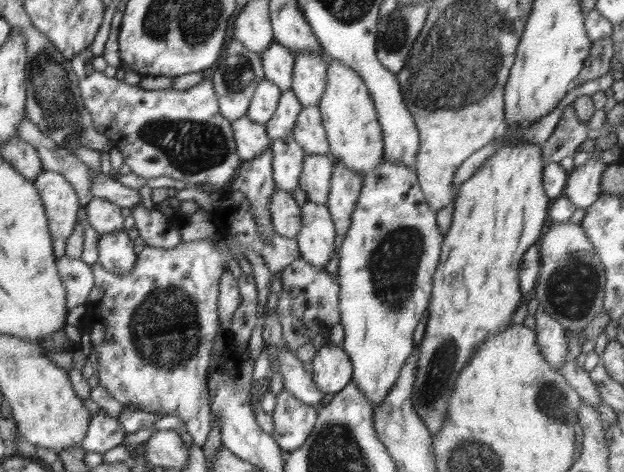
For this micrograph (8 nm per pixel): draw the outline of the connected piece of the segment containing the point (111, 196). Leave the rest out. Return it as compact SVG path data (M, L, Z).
M91 169L91 174L94 177L90 190L93 198L106 199L126 211L130 207L141 204L140 193L137 189L123 185L114 177L105 176L100 169Z

